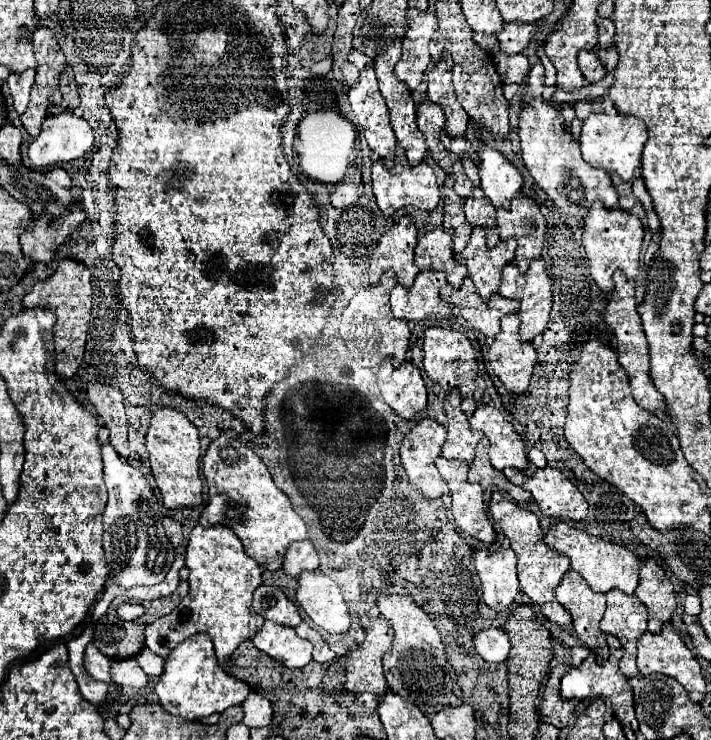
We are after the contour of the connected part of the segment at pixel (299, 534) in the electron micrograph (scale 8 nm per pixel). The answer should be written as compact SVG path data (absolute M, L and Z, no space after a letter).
M221 434L209 444L207 454L203 456L203 474L209 484L209 504L201 512L201 526L229 526L241 538L249 558L265 570L279 570L287 546L307 538L307 526L293 510L289 498L273 484L261 458L239 440Z

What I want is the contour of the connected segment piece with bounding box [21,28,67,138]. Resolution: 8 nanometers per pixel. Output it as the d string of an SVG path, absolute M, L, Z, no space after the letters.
M37 28L33 32L33 52L37 56L37 76L31 90L31 102L21 114L21 124L29 136L39 136L43 118L51 104L61 104L59 74L67 66L65 56L49 28Z

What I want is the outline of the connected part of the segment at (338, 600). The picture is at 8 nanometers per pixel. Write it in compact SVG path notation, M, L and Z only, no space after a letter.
M301 572L297 602L313 620L315 626L331 634L341 634L349 630L351 620L349 620L347 604L341 596L339 586L329 576Z

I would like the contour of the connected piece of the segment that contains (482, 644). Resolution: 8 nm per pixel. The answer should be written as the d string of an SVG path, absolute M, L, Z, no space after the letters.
M499 628L483 630L479 632L479 636L475 634L475 650L487 662L495 662L495 664L505 662L509 656L509 648L511 648L509 638Z

